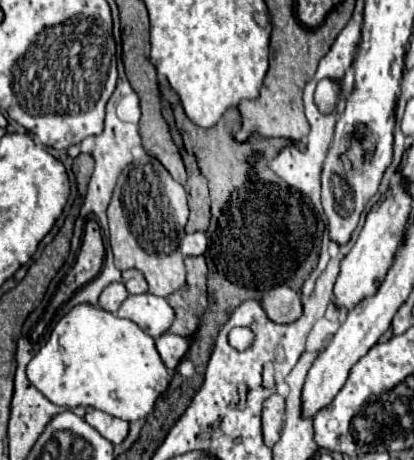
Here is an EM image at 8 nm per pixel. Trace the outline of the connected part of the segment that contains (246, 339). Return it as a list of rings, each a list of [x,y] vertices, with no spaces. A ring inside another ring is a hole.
[[[234,328],[230,332],[230,344],[234,348],[248,348],[252,344],[252,332],[248,328]]]

